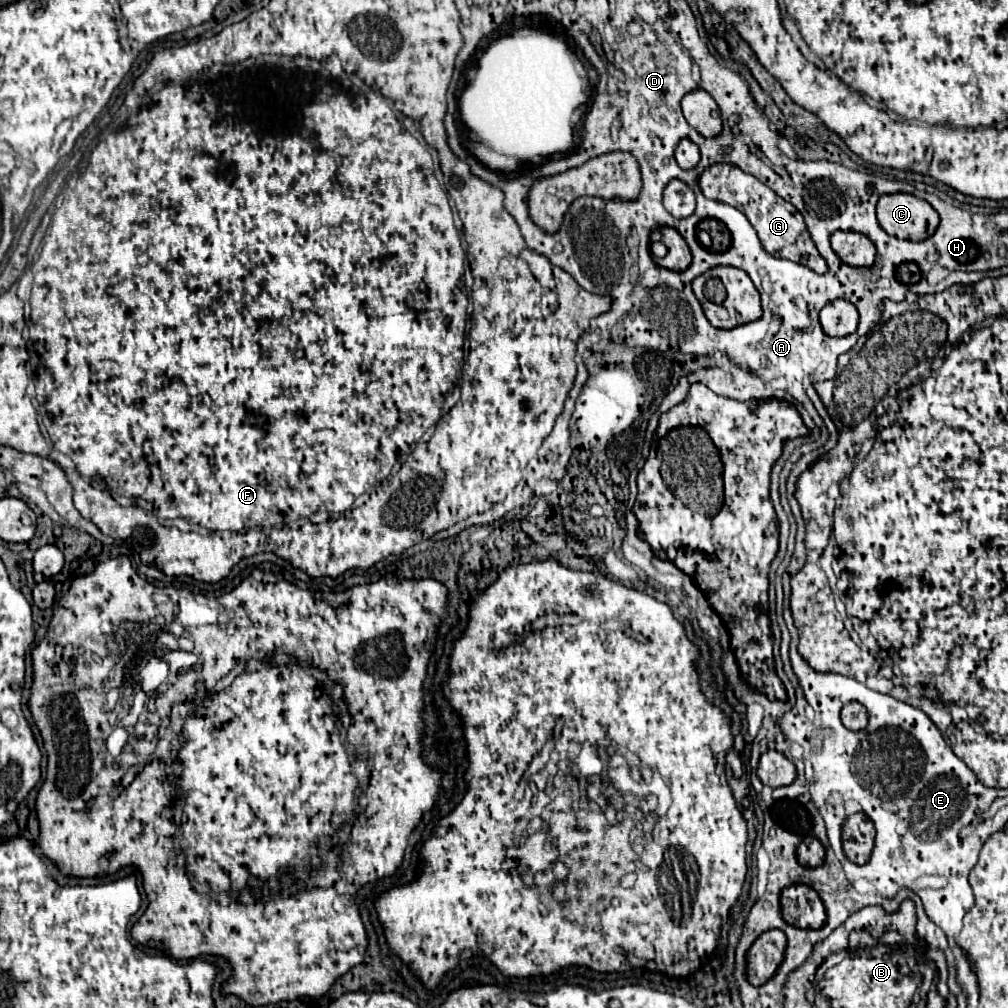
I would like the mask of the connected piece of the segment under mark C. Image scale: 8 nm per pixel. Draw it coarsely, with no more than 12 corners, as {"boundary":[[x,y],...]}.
{"boundary":[[884,194],[878,222],[896,238],[920,242],[938,212],[914,194]]}

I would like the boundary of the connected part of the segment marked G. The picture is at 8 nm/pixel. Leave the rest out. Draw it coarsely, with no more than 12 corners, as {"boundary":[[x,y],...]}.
{"boundary":[[734,164],[700,176],[706,198],[744,212],[770,254],[818,274],[802,214]]}

